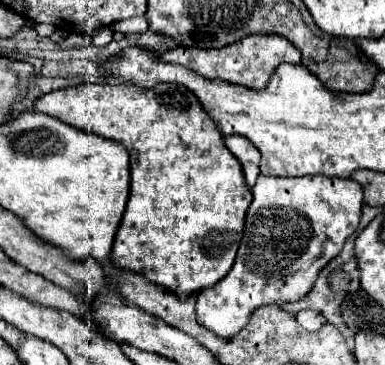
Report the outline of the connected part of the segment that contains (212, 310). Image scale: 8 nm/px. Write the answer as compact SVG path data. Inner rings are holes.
M261 174L251 192L253 202L245 218L245 234L233 268L221 282L217 282L217 286L213 286L213 290L201 290L197 296L199 324L223 338L231 338L241 328L245 328L255 308L265 304L295 302L303 298L311 290L321 268L341 252L345 240L359 228L361 220L363 190L351 178L325 178L322 174L273 178Z

